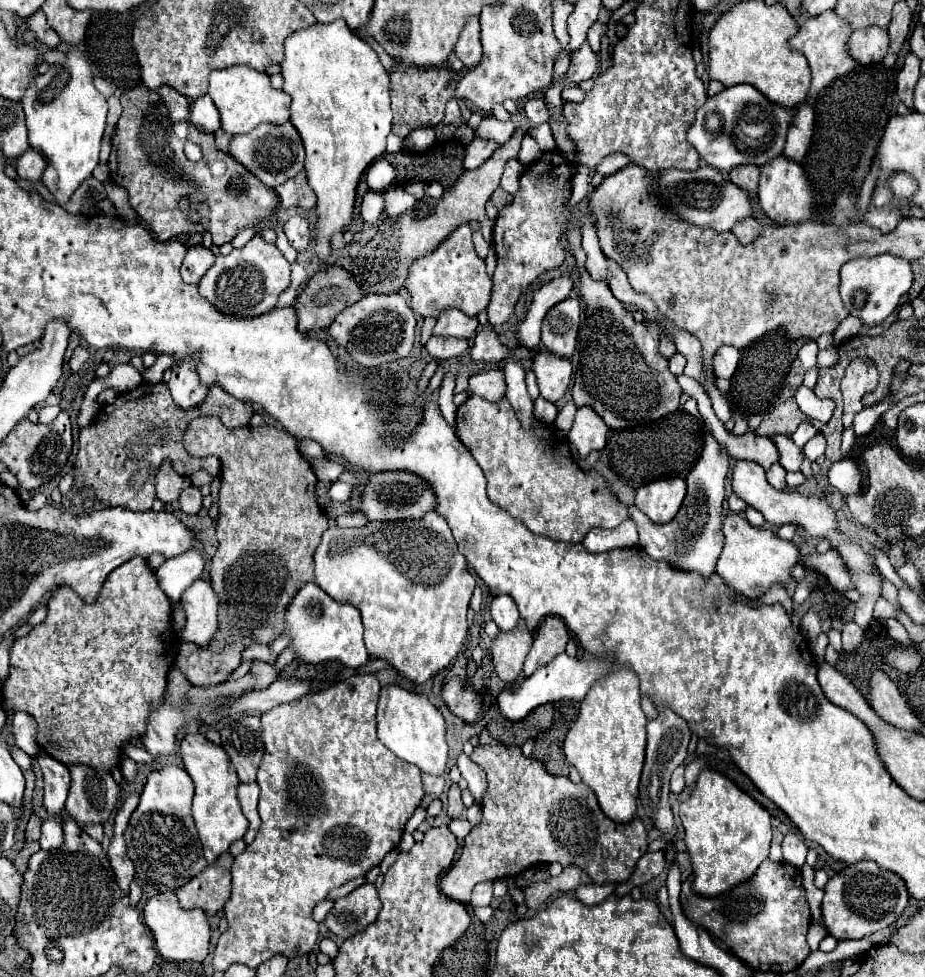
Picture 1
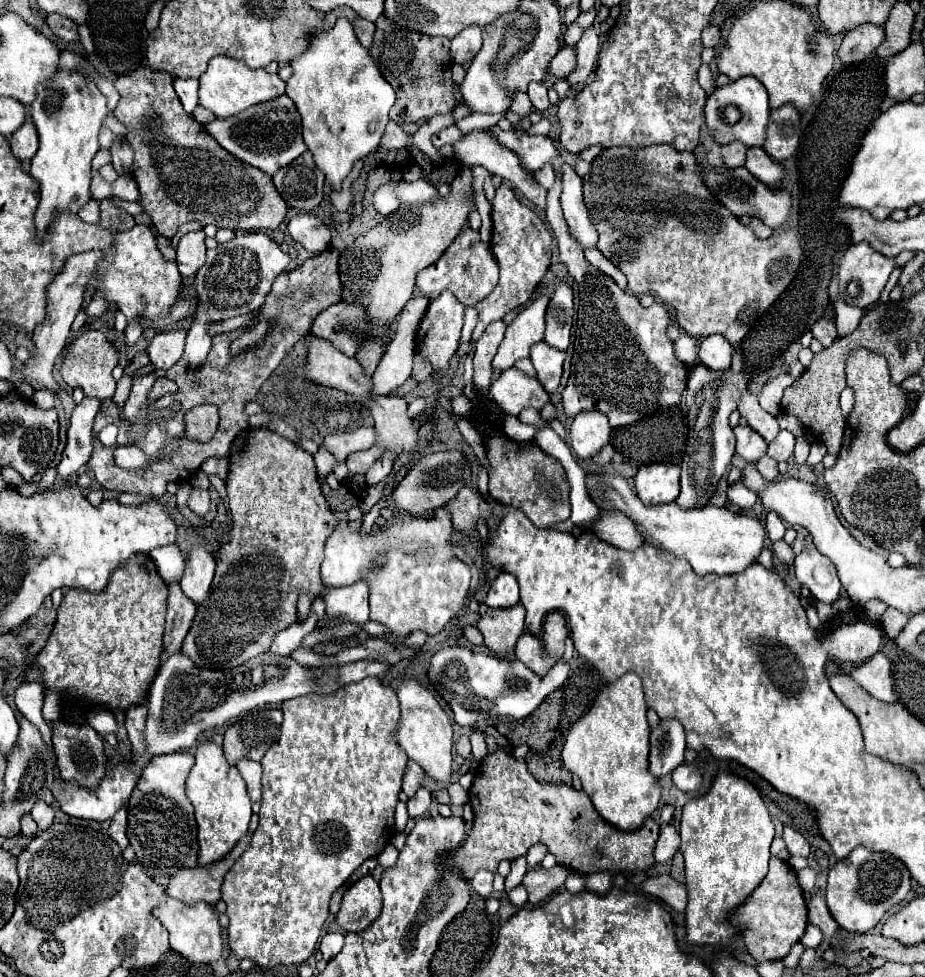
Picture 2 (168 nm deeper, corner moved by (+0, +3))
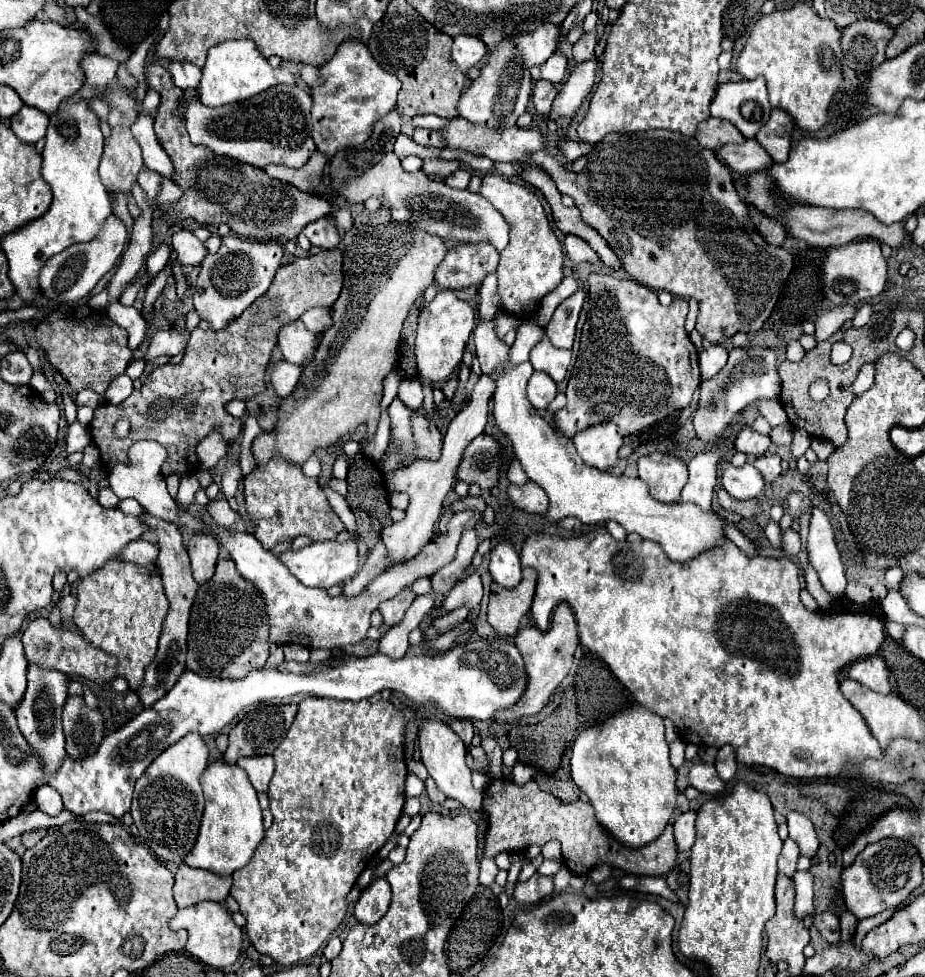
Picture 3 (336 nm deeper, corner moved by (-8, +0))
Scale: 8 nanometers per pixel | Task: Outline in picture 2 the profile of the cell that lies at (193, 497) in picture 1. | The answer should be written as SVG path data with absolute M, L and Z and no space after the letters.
M193 489L191 495L189 495L189 501L187 501L187 507L197 513L197 515L207 515L209 507L211 507L211 499L209 499L209 491L203 491L203 489Z

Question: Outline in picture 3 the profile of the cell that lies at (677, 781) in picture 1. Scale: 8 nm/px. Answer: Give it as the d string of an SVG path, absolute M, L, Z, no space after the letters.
M701 762L701 764L691 766L689 780L691 780L691 786L695 786L697 790L707 792L707 794L715 794L715 792L721 792L725 788L725 782L719 778L713 764Z

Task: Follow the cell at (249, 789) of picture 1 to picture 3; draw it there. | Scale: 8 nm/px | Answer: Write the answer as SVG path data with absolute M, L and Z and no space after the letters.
M267 754L267 756L255 756L255 758L239 758L237 764L249 774L249 780L257 792L267 792L267 786L275 770L273 756Z

